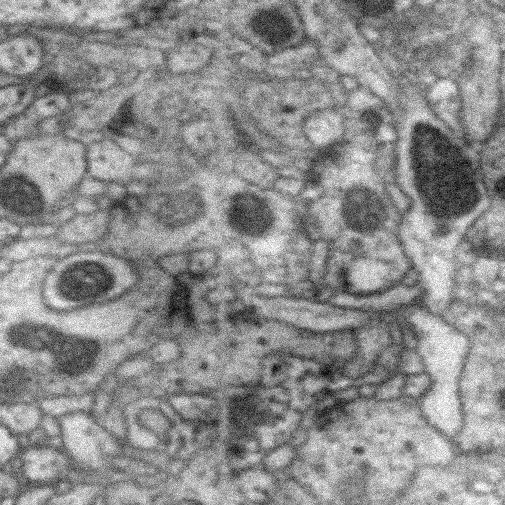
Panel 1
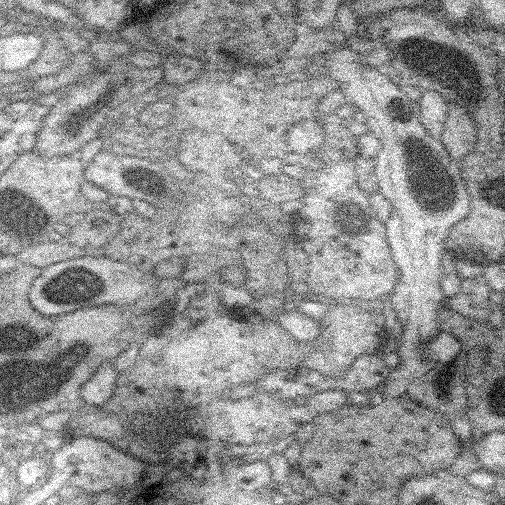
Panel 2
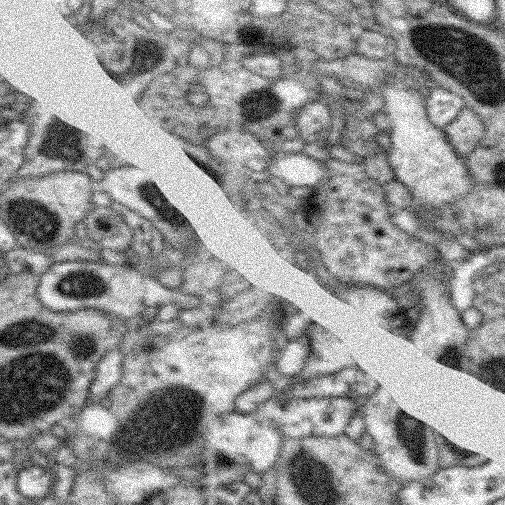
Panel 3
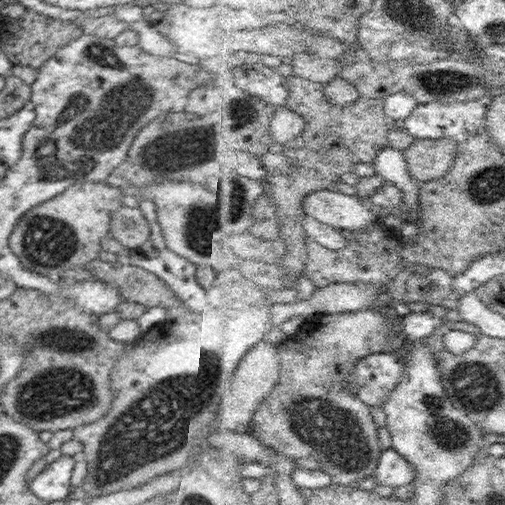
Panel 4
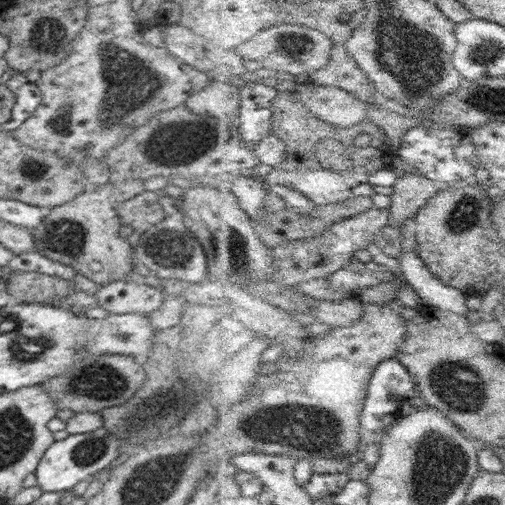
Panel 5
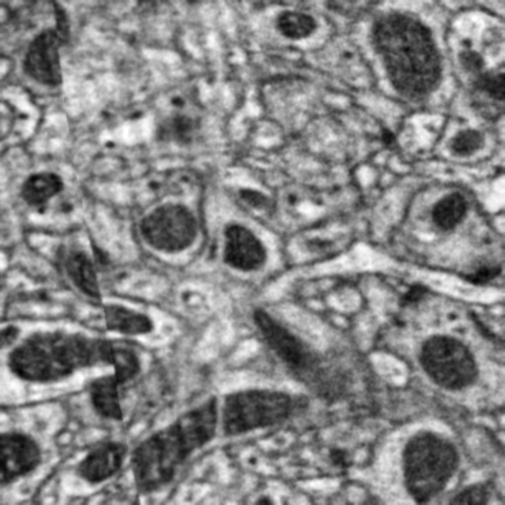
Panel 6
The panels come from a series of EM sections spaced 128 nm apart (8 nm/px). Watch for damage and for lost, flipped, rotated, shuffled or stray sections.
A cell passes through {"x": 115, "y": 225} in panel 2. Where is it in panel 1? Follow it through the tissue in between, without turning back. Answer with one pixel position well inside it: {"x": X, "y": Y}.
{"x": 91, "y": 227}

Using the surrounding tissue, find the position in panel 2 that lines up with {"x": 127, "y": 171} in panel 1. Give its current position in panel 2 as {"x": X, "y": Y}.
{"x": 117, "y": 177}

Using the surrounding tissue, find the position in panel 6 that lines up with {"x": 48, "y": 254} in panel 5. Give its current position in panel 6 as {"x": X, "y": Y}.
{"x": 51, "y": 271}

